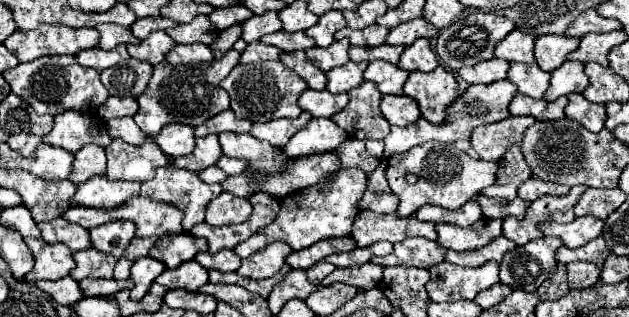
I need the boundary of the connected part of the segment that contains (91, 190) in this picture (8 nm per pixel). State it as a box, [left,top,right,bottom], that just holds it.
[76,175,140,207]

